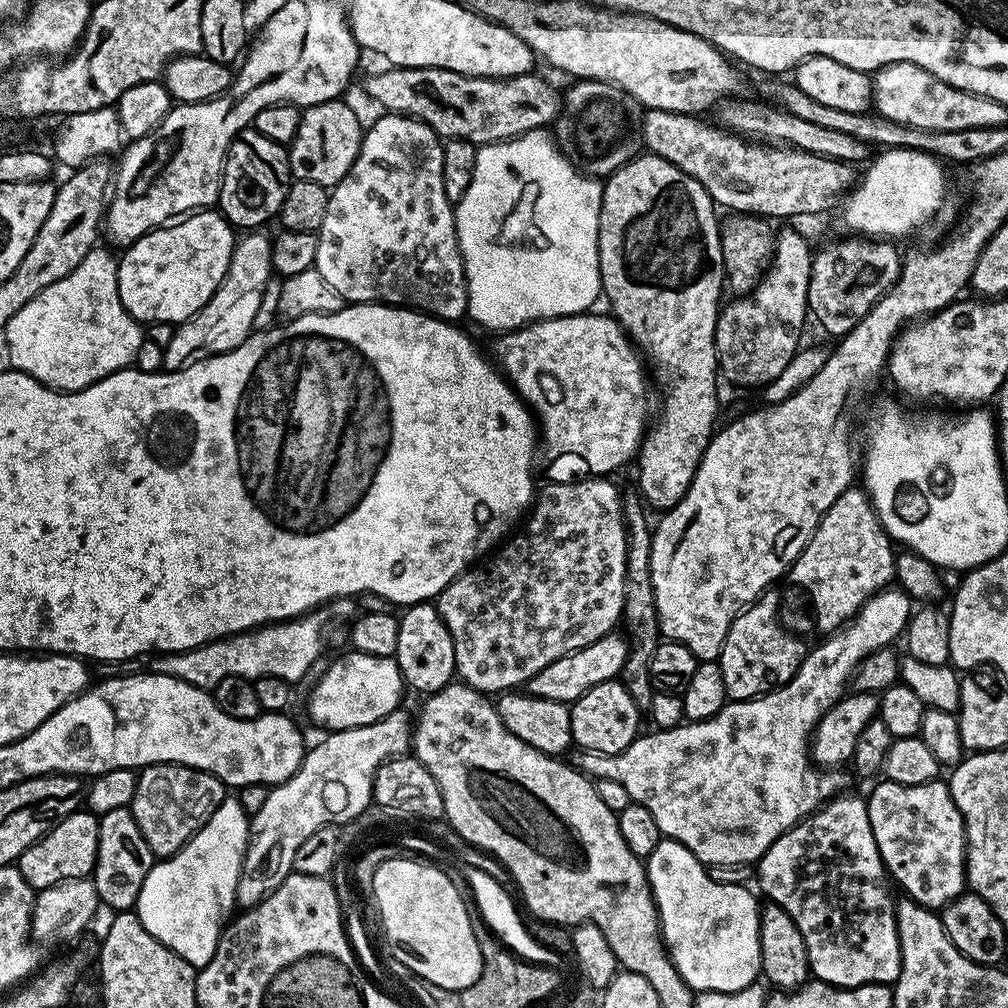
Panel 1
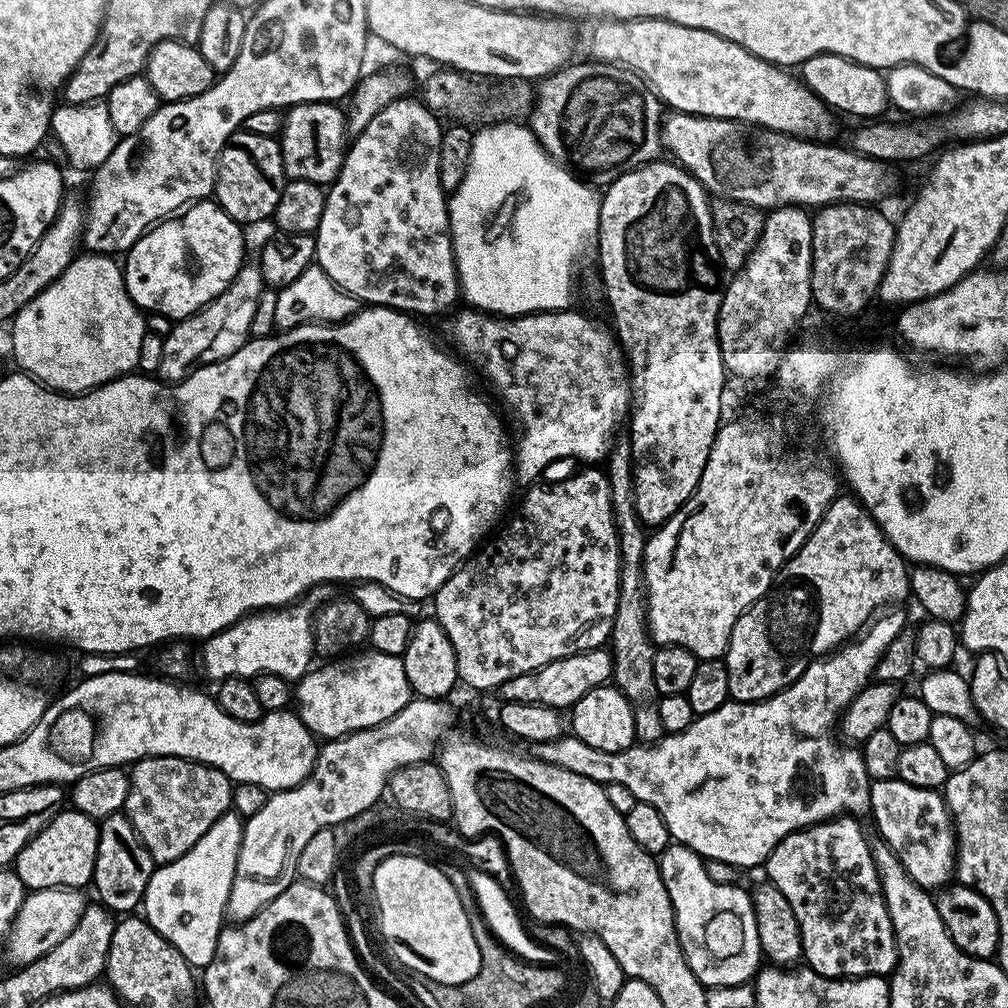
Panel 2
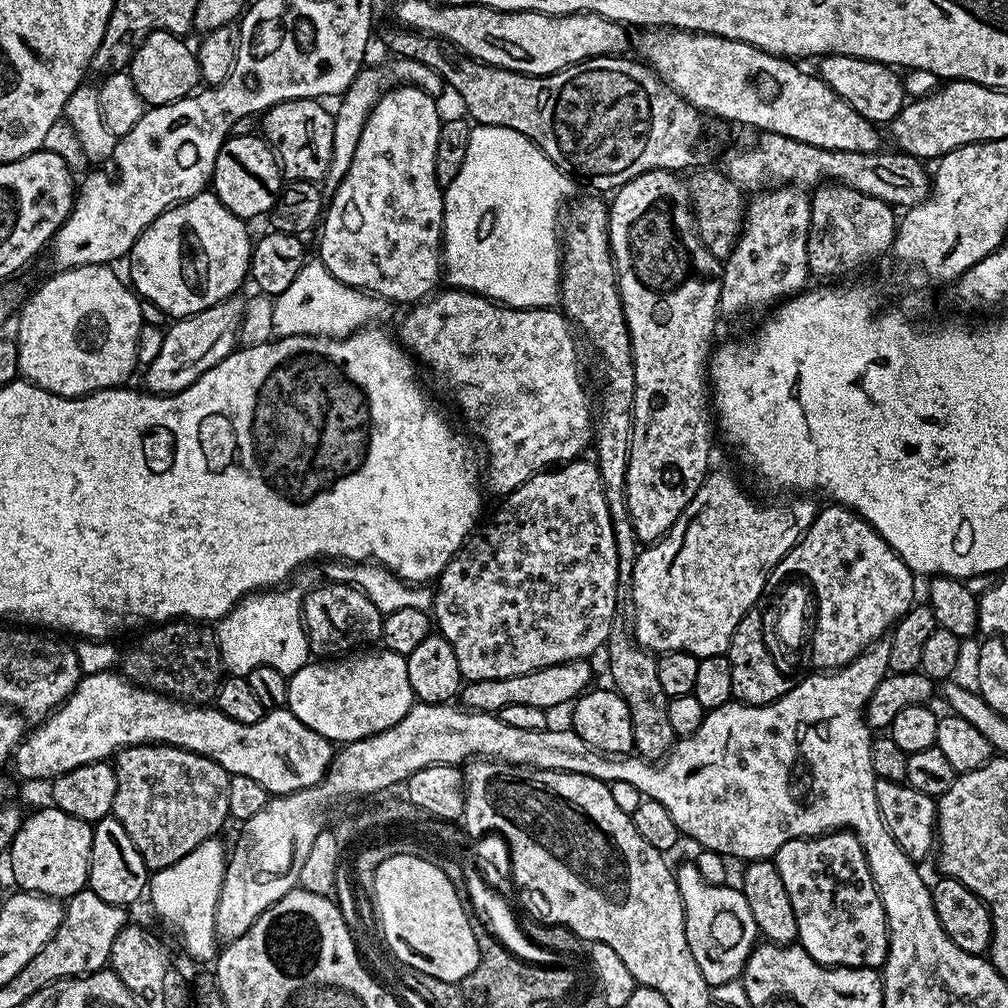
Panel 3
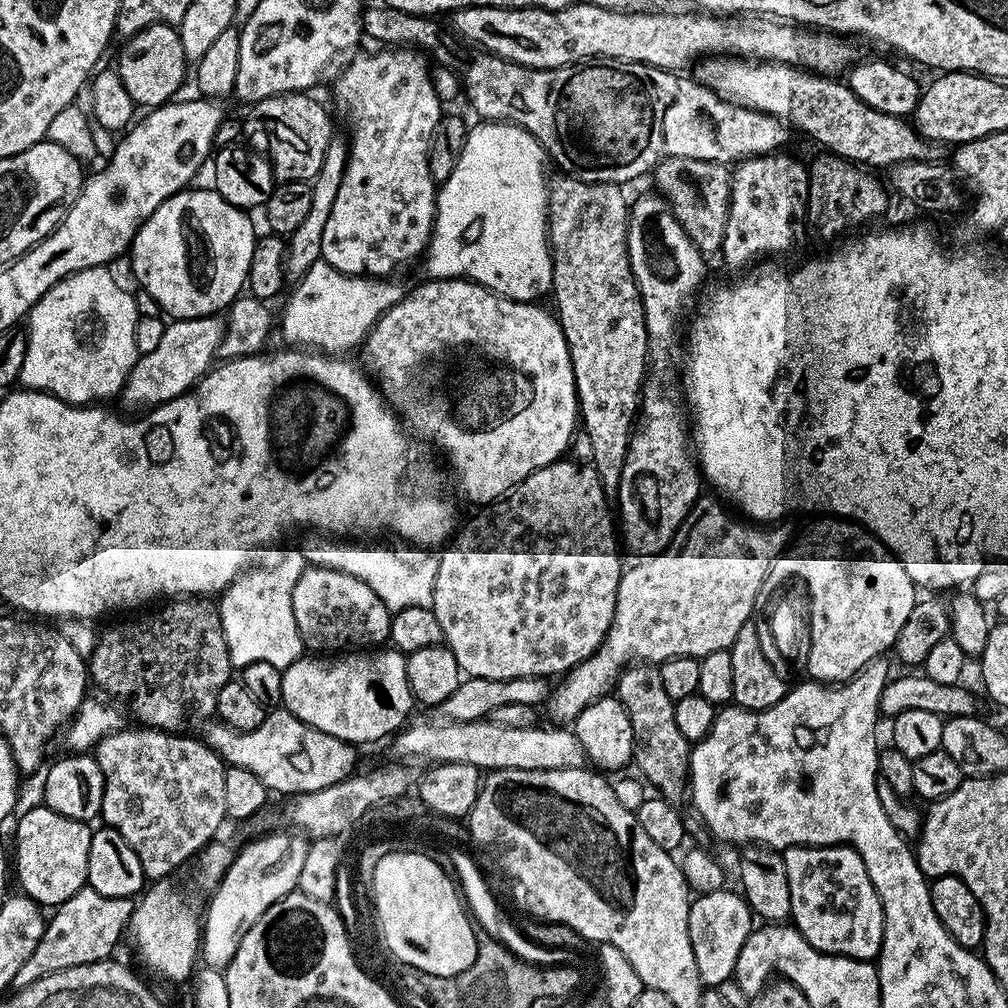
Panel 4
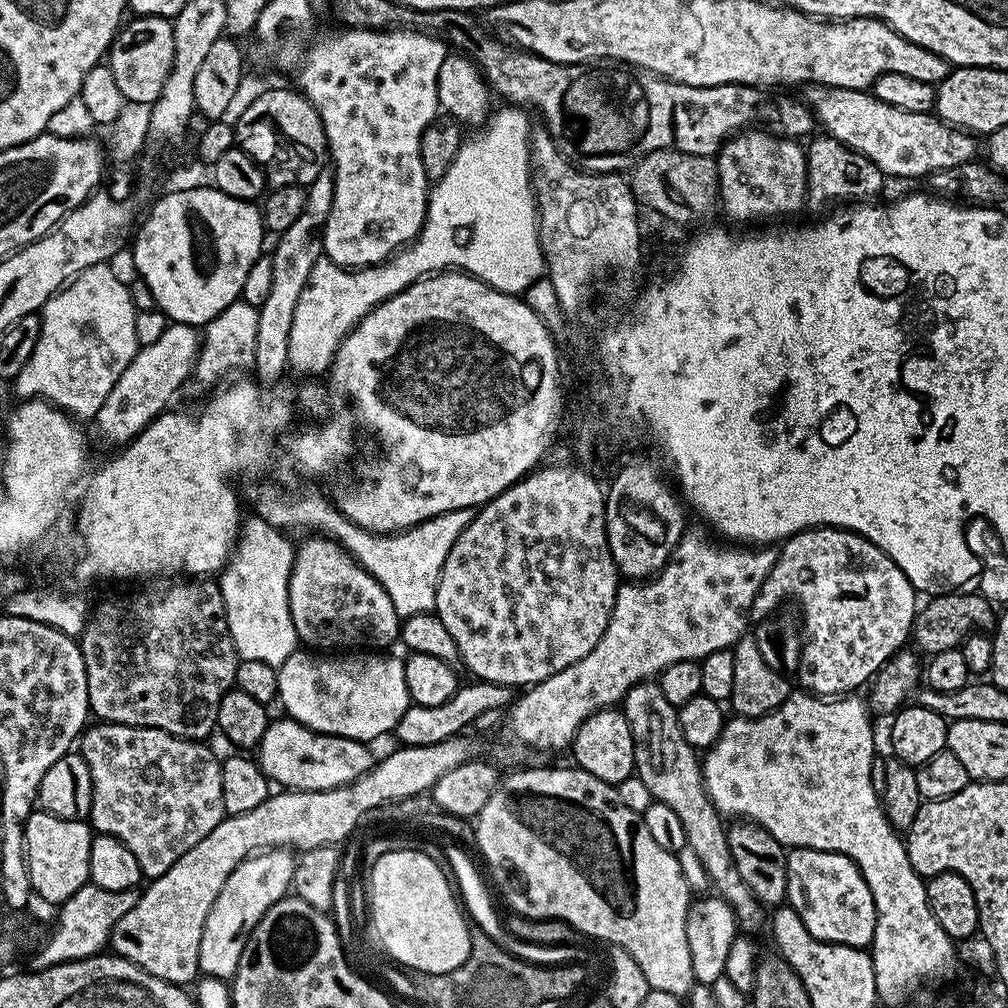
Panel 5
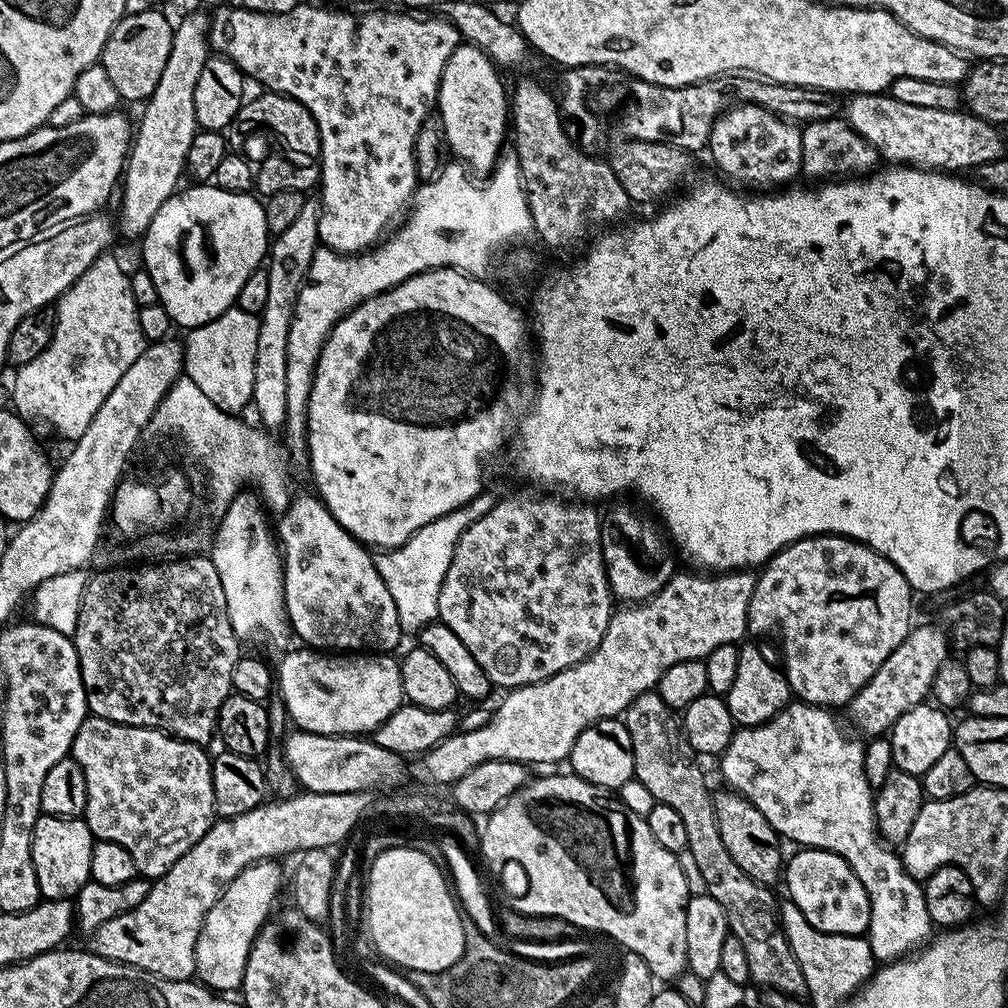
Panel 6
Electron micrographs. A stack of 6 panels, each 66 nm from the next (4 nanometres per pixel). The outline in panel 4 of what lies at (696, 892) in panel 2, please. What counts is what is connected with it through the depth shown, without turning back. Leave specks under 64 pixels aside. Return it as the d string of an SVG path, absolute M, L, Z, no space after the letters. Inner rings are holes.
M728 891L697 895L688 910L690 946L694 946L694 962L698 962L700 981L706 986L727 984L733 979L738 950L742 950L742 942L746 942L754 927L754 913L743 895L736 893L735 896Z

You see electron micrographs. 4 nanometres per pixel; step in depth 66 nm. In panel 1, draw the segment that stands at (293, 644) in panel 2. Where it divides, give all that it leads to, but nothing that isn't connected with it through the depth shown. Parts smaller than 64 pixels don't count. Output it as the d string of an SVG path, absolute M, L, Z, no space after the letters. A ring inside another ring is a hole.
M340 596L330 599L295 620L280 621L278 624L263 625L250 632L237 633L232 637L223 637L204 644L200 648L192 648L188 652L165 653L153 657L148 664L149 671L166 673L182 681L190 682L204 691L216 688L218 682L228 677L246 677L256 679L260 676L282 678L296 684L303 681L313 662L321 657L322 628L330 622L353 619L360 610L359 601L353 596Z

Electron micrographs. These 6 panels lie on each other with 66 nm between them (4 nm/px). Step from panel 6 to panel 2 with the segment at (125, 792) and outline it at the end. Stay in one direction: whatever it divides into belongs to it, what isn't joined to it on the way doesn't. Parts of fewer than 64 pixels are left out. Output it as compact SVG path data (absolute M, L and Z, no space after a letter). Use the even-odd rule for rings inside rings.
M148 756L131 765L123 813L157 865L169 864L232 807L234 784L222 770L177 756Z

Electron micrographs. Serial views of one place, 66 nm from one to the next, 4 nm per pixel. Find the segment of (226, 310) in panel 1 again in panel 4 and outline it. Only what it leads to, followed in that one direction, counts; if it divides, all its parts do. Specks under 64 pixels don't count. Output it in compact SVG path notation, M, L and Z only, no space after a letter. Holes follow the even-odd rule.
M219 315L199 316L193 320L173 319L171 323L172 325L157 338L156 345L145 356L143 353L137 359L135 366L130 370L128 380L124 384L122 400L125 400L132 408L140 408L136 410L151 410L157 404L165 404L184 395L189 388L199 381L201 376L213 367L214 361L212 359L217 359L225 326L225 321Z

